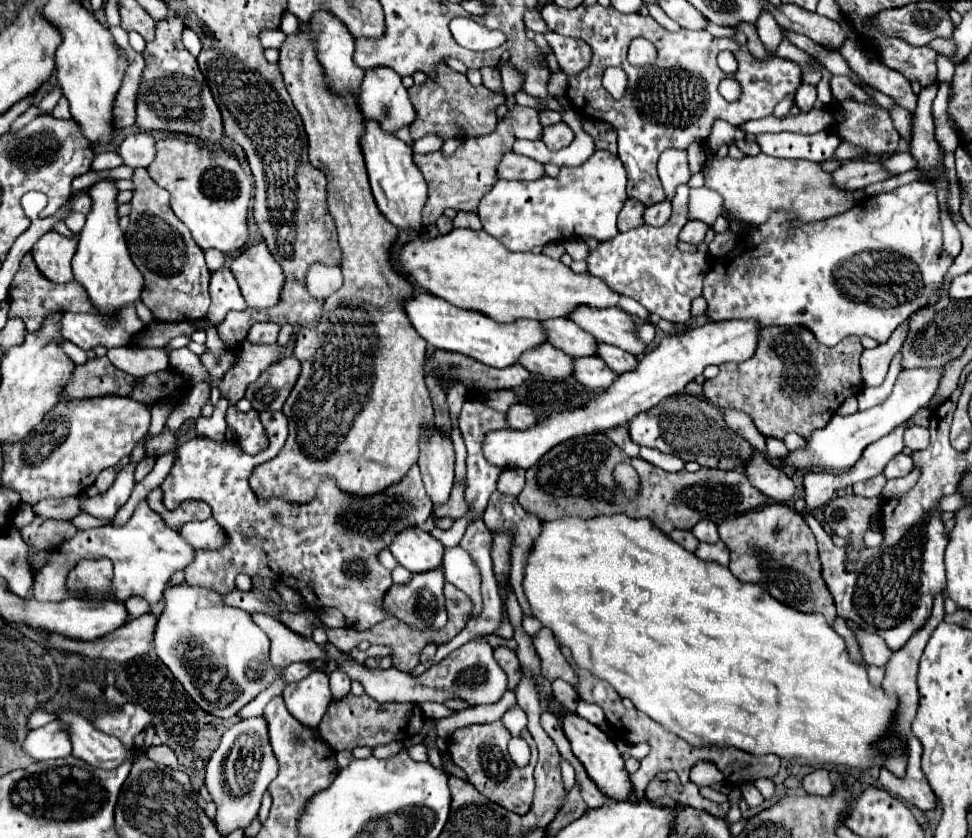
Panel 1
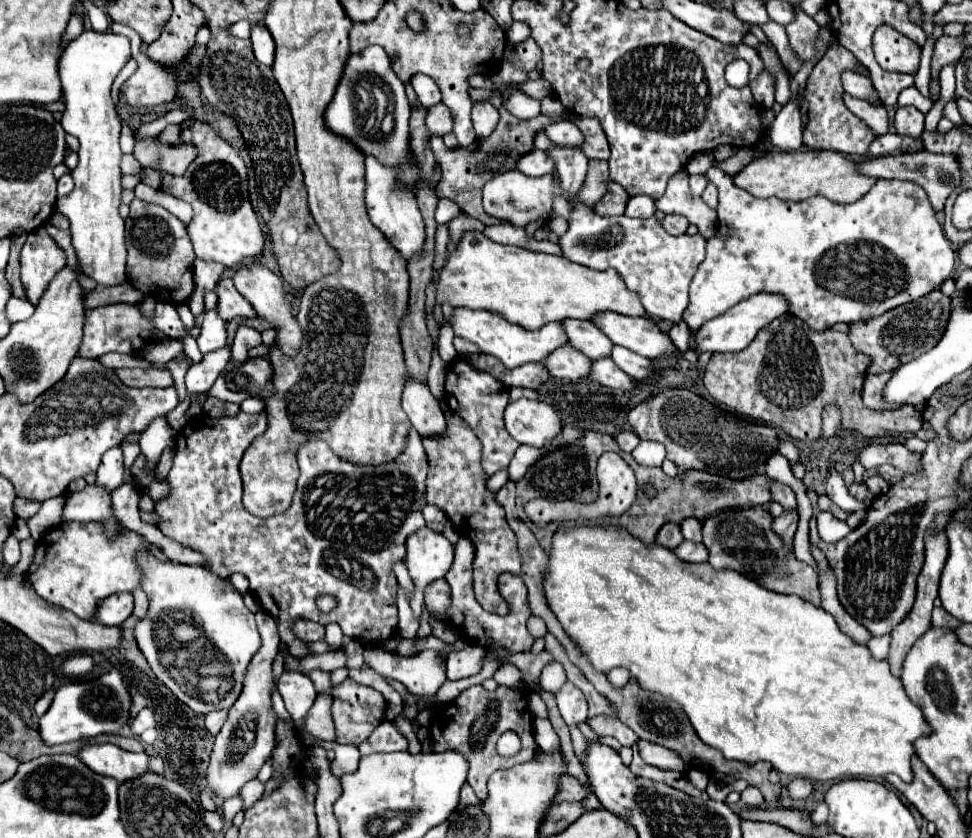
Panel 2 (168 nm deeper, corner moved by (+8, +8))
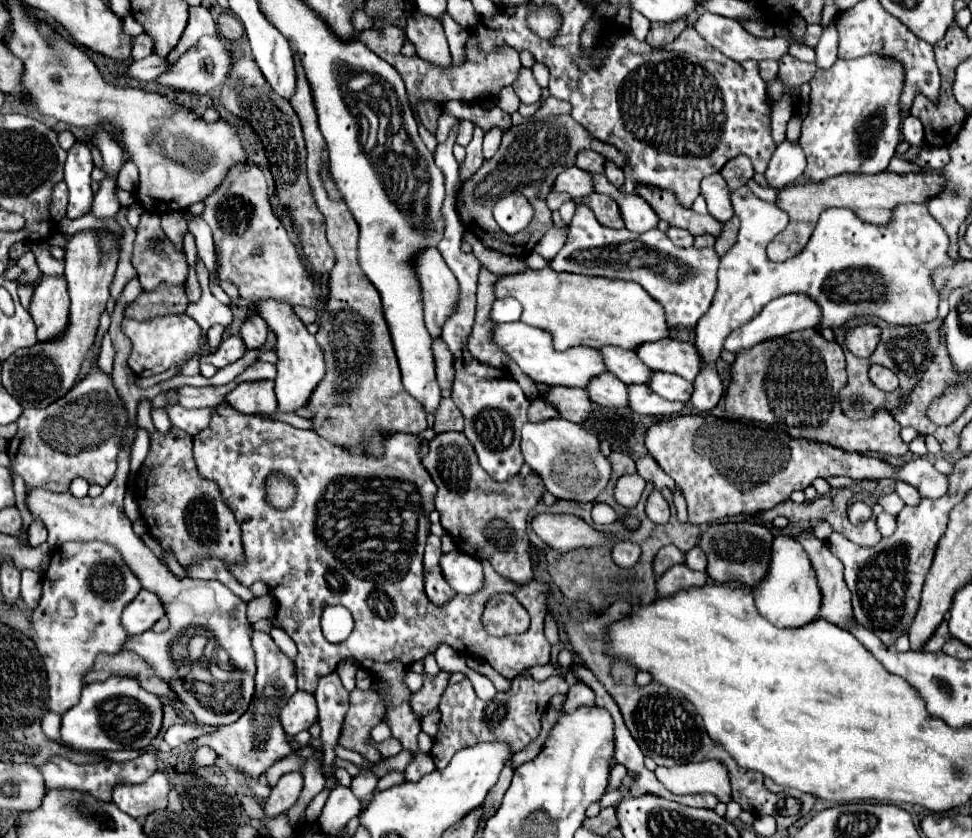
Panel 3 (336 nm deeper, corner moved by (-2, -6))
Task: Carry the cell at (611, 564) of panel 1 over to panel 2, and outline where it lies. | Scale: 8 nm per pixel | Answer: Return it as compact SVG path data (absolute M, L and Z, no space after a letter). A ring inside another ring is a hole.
M573 526L573 528L557 528L557 532L553 534L553 542L551 542L549 556L547 556L547 568L545 568L545 572L543 572L543 590L545 590L545 600L547 600L549 608L555 612L555 616L557 616L557 620L561 622L563 630L569 634L569 638L575 642L575 646L581 650L581 654L589 660L589 664L593 666L595 672L607 674L607 672L613 670L613 668L625 668L625 670L631 672L631 678L639 684L639 688L649 690L649 692L657 692L657 694L661 694L663 698L671 698L673 702L679 702L679 706L683 706L683 710L685 710L685 714L687 714L691 726L695 728L697 736L699 736L705 744L709 744L709 746L717 748L719 752L723 752L725 758L729 758L729 760L741 760L741 762L747 762L747 764L755 764L755 762L759 762L759 760L765 760L765 762L771 762L775 770L785 772L785 774L789 774L789 776L793 776L793 778L811 778L811 780L821 780L821 782L825 782L825 780L845 780L845 778L870 779L873 778L873 776L883 776L883 774L897 774L901 780L911 782L913 772L911 772L911 762L909 762L909 760L911 760L911 756L915 754L913 742L915 742L919 736L925 736L925 734L931 732L929 724L927 724L925 718L923 718L923 712L919 710L919 706L915 706L915 704L907 698L901 680L895 678L895 676L889 672L887 660L875 660L875 658L871 656L871 652L869 652L865 646L855 644L847 634L843 634L843 632L839 630L835 618L833 618L831 614L827 614L823 608L815 608L811 602L807 602L807 600L803 600L803 598L799 598L799 596L785 596L785 594L777 594L777 592L765 590L765 588L759 586L757 582L751 582L751 578L745 578L743 574L739 574L739 572L735 572L735 570L715 570L715 568L711 568L707 562L705 562L705 564L683 562L683 560L675 558L675 552L673 552L673 550L667 550L665 546L659 546L659 544L643 546L643 542L639 542L639 538L631 538L631 534L627 534L627 530L623 530L621 526Z

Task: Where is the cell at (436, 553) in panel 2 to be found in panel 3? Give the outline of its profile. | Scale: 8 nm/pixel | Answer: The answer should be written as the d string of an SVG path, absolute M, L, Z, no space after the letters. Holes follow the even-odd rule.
M449 552L443 554L439 560L439 566L443 570L445 580L449 586L459 594L473 594L481 590L481 584L485 582L485 572L481 568L481 560L463 554L463 552Z

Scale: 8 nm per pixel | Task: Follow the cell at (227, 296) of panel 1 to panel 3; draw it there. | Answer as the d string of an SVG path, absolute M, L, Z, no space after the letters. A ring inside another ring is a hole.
M251 316L243 322L239 334L241 338L245 340L245 346L249 350L259 350L267 344L267 332L269 332L269 326L265 324L265 320L261 316Z

